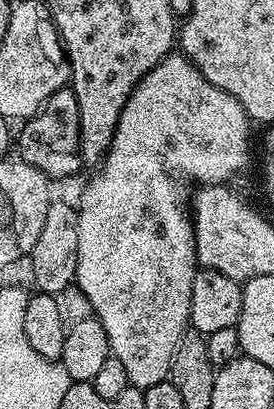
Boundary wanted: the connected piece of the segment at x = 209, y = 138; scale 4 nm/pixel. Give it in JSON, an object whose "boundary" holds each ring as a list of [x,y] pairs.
{"boundary":[[[181,54],[166,56],[132,90],[132,94],[116,122],[112,142],[104,150],[103,156],[106,157],[103,158],[98,173],[87,182],[82,197],[76,200],[78,225],[80,226],[80,246],[76,246],[76,274],[74,275],[76,288],[79,288],[86,295],[87,302],[94,307],[92,309],[93,315],[101,322],[108,334],[113,359],[115,361],[118,359],[123,374],[130,379],[127,381],[135,388],[145,390],[148,386],[156,386],[156,382],[169,377],[172,358],[176,354],[176,346],[188,330],[190,322],[192,282],[200,271],[200,265],[194,245],[194,222],[188,211],[188,201],[191,199],[192,192],[189,182],[182,180],[182,176],[195,180],[195,185],[198,186],[221,184],[229,181],[229,176],[236,175],[245,166],[246,159],[250,156],[250,127],[252,127],[250,117],[242,109],[240,102],[236,102],[236,98],[232,98],[232,94],[220,90],[220,86],[212,86],[212,82],[208,82],[208,78],[204,78],[204,74],[200,74],[200,70],[196,70],[196,66],[188,57]]]}

